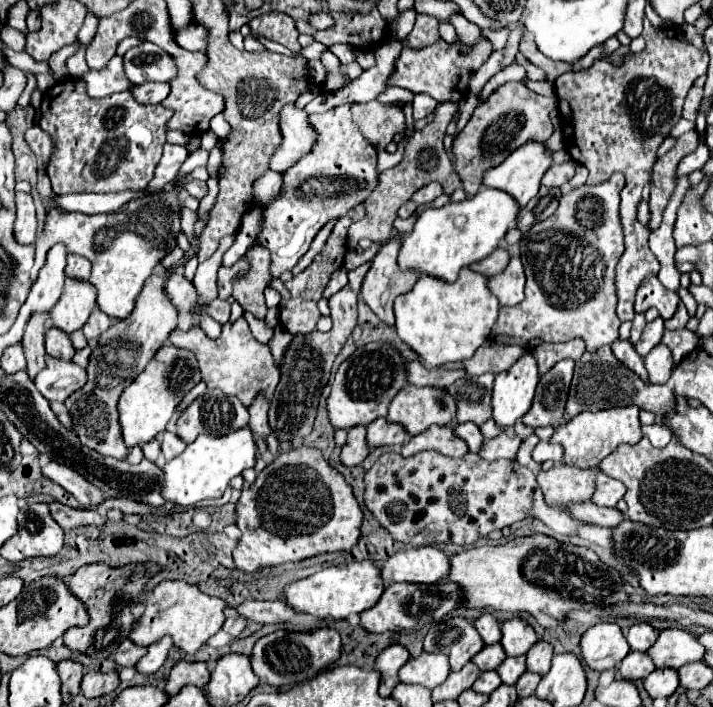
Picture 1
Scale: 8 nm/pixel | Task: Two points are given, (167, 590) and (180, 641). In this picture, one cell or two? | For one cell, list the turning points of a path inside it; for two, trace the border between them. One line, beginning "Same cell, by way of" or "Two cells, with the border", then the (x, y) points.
Same cell, by way of (181, 604)

